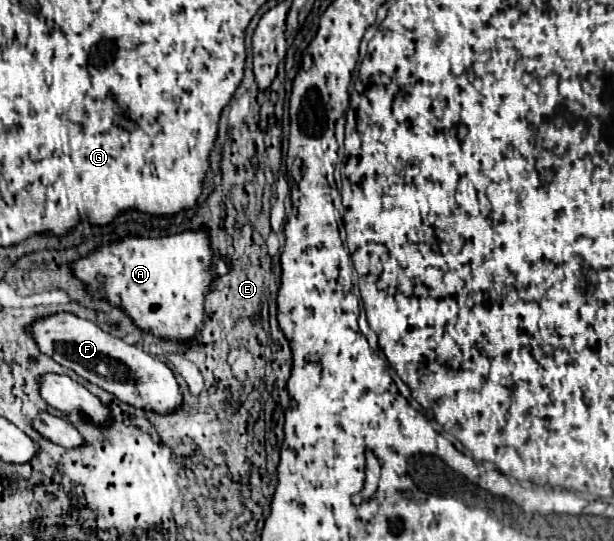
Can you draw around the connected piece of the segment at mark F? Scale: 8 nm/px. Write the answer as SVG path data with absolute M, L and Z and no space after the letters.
M60 312L34 322L34 338L44 354L54 358L58 364L74 370L84 380L104 388L114 394L118 400L142 408L148 412L174 412L182 406L180 384L170 370L170 366L144 350L126 344L122 338L116 338L104 332L90 320L78 318L68 312Z

